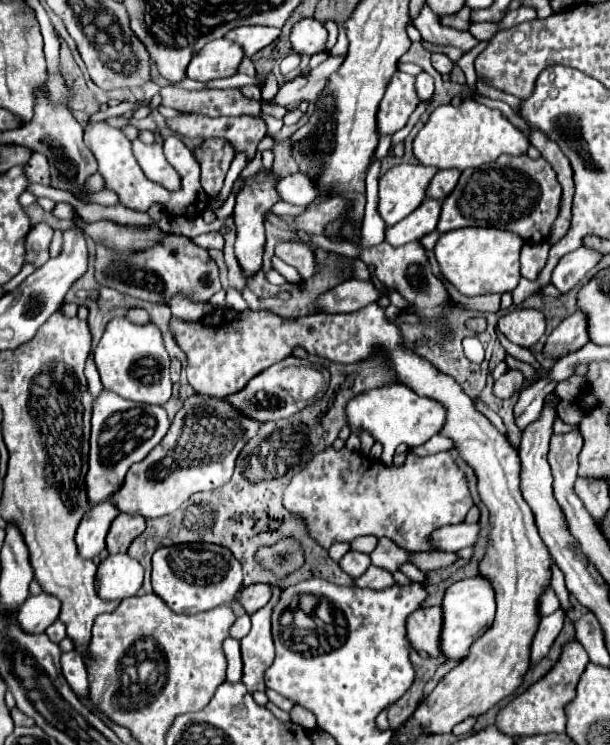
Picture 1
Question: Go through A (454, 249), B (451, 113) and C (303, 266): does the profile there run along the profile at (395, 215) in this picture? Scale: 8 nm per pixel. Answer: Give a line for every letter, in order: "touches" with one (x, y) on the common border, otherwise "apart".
A: apart
B: touches (428, 165)
C: apart

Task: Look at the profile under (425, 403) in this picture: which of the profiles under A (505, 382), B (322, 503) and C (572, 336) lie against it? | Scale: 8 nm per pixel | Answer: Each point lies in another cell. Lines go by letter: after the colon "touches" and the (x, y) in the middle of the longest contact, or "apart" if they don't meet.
A: apart
B: touches (386, 464)
C: apart

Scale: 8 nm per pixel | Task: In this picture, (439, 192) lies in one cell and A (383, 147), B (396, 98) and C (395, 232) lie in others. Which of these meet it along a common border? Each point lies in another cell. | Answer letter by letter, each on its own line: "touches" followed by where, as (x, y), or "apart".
A: apart
B: apart
C: touches (435, 198)

